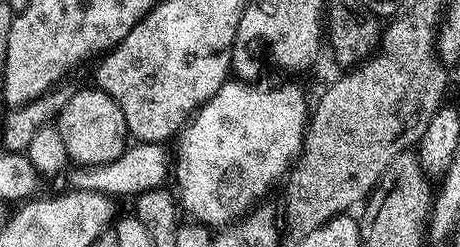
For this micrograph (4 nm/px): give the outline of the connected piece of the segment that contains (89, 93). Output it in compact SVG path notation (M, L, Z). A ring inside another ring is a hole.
M93 85L83 88L82 91L73 91L71 101L67 101L67 105L63 105L63 109L57 114L55 126L59 129L59 137L63 137L63 149L67 149L70 160L77 165L95 166L115 161L127 148L125 118L119 105L106 91Z

